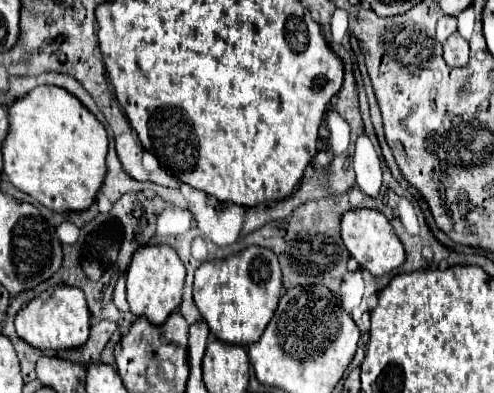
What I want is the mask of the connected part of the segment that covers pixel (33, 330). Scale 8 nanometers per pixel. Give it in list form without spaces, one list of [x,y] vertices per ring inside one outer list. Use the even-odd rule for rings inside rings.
[[[52,286],[46,292],[38,294],[16,314],[16,332],[28,344],[40,350],[60,350],[76,348],[88,340],[90,330],[90,312],[82,290],[74,286]]]

